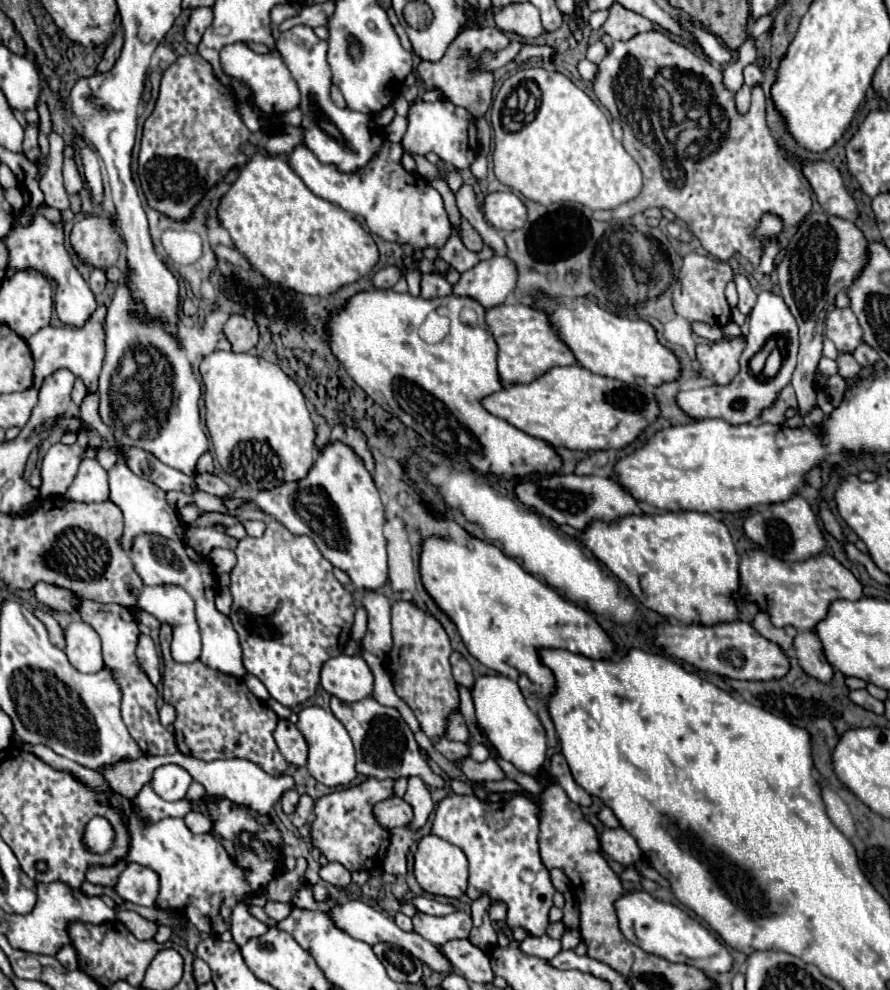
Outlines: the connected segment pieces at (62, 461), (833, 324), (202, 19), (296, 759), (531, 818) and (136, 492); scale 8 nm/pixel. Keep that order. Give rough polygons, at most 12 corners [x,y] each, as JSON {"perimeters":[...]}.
{"perimeters":[[[94,429],[52,445],[40,467],[40,497],[62,495],[80,461],[102,441]],[[832,309],[824,335],[840,351],[838,369],[862,369],[852,351],[862,343],[850,309]],[[194,9],[186,23],[186,41],[200,43],[212,23],[212,9]],[[278,721],[274,739],[290,765],[306,765],[308,745],[294,723]],[[448,795],[432,833],[470,861],[466,895],[546,935],[554,885],[542,811]],[[124,463],[108,471],[110,501],[124,515],[120,547],[140,533],[184,539],[166,493]]]}

